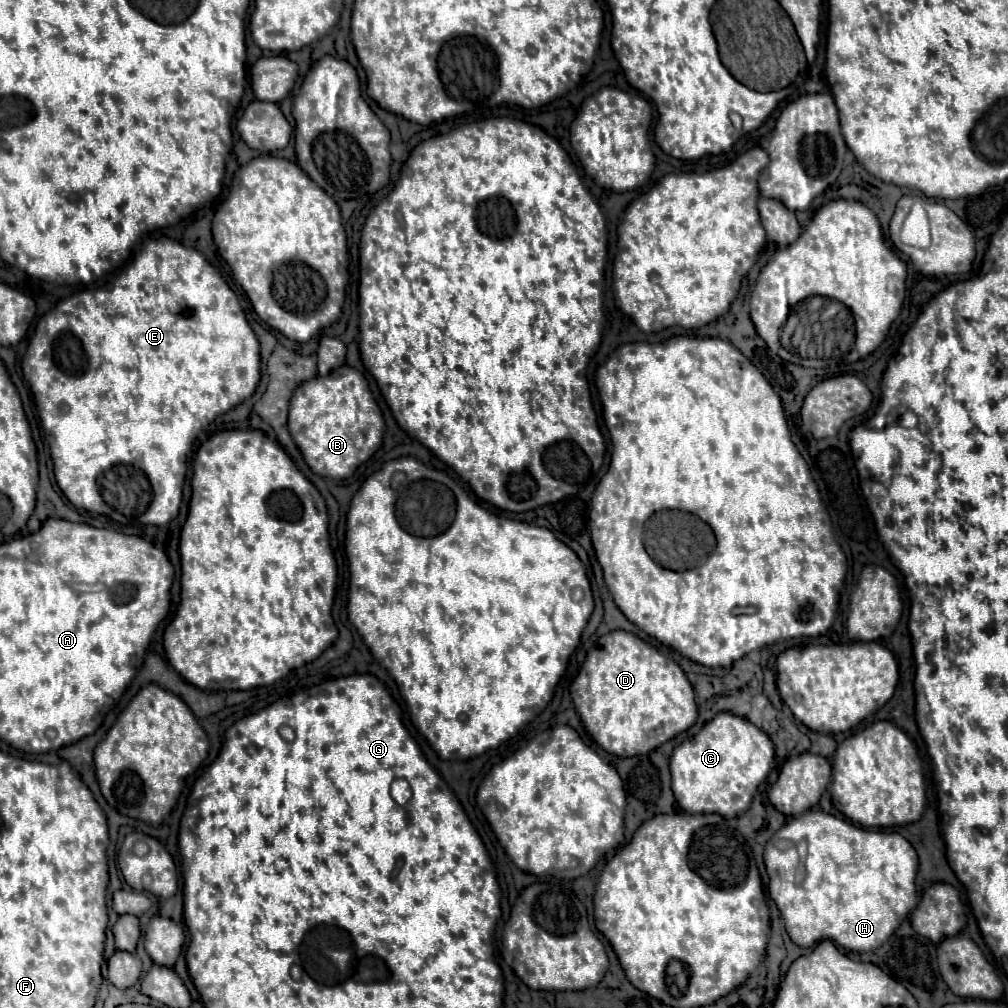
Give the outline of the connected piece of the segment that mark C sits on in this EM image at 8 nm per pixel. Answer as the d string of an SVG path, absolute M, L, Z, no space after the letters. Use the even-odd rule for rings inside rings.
M721 712L691 740L673 750L671 790L679 806L689 814L719 814L723 818L747 812L757 786L767 778L775 762L769 736L749 720Z

